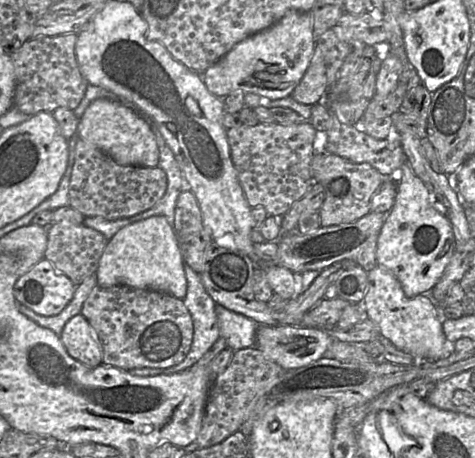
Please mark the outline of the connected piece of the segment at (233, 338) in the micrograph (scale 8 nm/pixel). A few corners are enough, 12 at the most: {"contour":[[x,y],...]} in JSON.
{"contour":[[219,304],[220,337],[237,351],[255,346],[256,322]]}

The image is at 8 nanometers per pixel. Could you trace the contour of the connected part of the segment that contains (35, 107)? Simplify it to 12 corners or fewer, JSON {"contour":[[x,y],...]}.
{"contour":[[77,34],[40,36],[10,53],[13,108],[74,110],[88,82]]}

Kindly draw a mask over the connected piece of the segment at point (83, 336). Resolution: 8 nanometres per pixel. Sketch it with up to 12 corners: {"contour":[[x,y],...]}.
{"contour":[[71,318],[59,335],[68,354],[88,367],[103,363],[87,319]]}

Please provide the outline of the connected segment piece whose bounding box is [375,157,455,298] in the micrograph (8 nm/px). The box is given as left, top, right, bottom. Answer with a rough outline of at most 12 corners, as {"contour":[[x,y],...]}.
{"contour":[[407,157],[378,236],[378,265],[406,297],[431,289],[455,250],[444,206]]}

